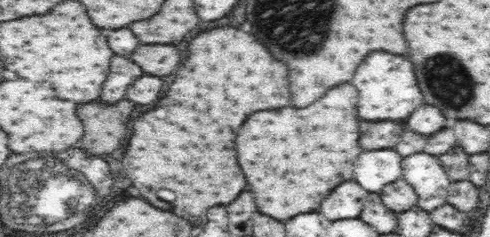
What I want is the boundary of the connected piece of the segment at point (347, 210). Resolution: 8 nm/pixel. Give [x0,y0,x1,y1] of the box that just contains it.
[320,181,368,221]

